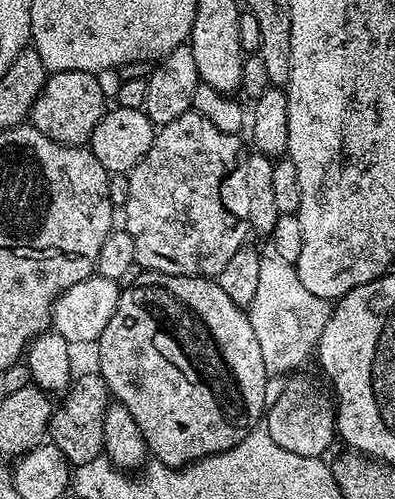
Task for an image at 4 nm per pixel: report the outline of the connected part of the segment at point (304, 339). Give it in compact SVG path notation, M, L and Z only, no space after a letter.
M275 257L261 258L259 283L254 303L248 307L248 318L261 348L262 363L270 377L287 376L296 370L315 350L322 331L331 317L331 302L313 295L298 279L295 266Z

